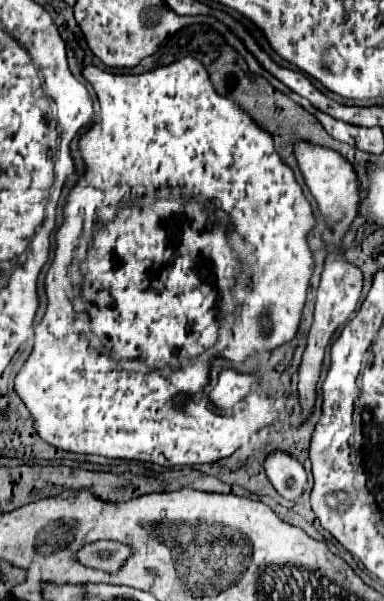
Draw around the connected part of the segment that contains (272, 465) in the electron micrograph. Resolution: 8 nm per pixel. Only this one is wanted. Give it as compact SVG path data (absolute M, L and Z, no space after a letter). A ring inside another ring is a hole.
M280 449L270 451L266 455L264 469L274 489L290 501L298 499L306 489L306 471L302 463L286 451L280 451Z

